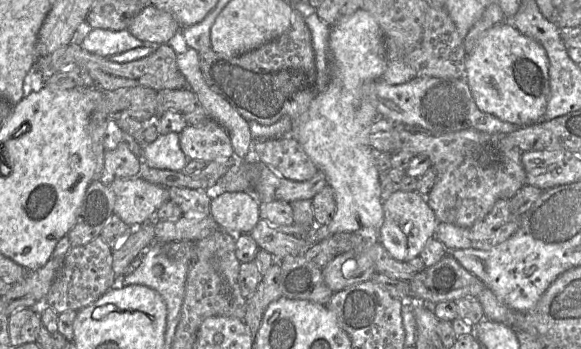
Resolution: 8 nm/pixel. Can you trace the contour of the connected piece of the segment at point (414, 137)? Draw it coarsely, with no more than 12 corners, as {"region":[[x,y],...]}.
{"region":[[399,127],[437,172],[437,221],[470,228],[526,185],[506,134]]}

